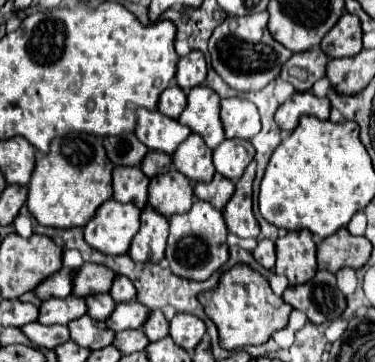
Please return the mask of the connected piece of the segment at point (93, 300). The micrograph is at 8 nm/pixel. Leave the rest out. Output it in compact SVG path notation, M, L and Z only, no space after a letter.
M96 293L86 297L88 303L88 315L96 321L106 321L106 317L110 317L110 313L114 311L116 303L108 293Z

